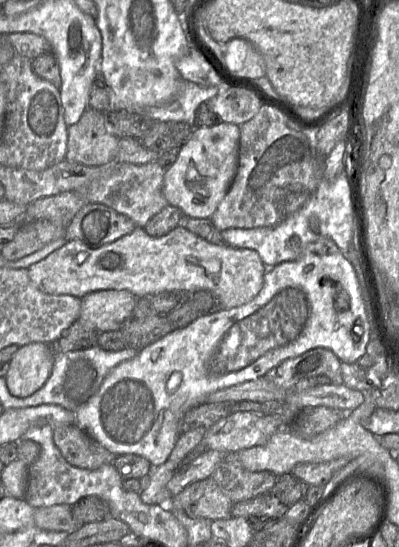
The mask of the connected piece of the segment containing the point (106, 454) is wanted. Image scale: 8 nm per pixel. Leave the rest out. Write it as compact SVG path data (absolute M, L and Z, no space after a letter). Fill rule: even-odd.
M76 425L54 428L53 440L64 459L71 465L81 469L95 470L104 464L113 464L116 457L113 453Z

